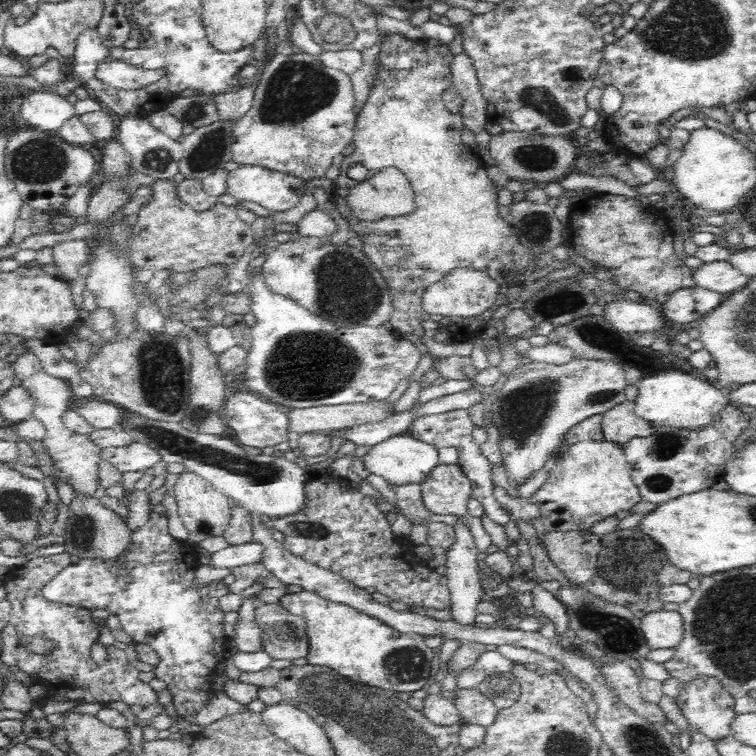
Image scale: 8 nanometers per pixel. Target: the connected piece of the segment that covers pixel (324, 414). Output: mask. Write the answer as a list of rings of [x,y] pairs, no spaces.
[[[385,401],[380,403],[350,406],[316,406],[313,408],[296,408],[287,411],[288,433],[304,435],[313,433],[330,433],[343,431],[368,422],[380,421],[390,413],[392,405]]]

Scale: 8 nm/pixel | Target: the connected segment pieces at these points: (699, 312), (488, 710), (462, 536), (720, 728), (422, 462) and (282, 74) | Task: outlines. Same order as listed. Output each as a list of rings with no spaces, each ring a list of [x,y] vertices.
[[[695,285],[692,288],[681,288],[673,292],[670,298],[662,303],[660,311],[675,325],[685,326],[688,322],[699,320],[705,314],[712,312],[724,303],[727,297],[725,294]]]
[[[476,689],[455,691],[456,699],[453,703],[460,716],[470,724],[490,726],[496,718],[498,708],[490,698],[484,696]]]
[[[454,514],[458,517],[458,522],[453,524],[455,540],[447,551],[447,579],[449,582],[449,589],[452,597],[451,613],[454,621],[458,621],[462,624],[476,624],[474,621],[476,614],[476,604],[480,602],[480,596],[482,596],[481,586],[483,581],[480,580],[478,573],[478,549],[476,548],[474,537],[470,531],[470,524],[468,524],[468,518],[462,516],[462,514]]]
[[[698,674],[692,680],[682,680],[678,692],[677,705],[689,721],[690,727],[699,728],[712,740],[718,740],[730,734],[731,722],[734,720],[735,700],[725,690],[723,682],[714,676]]]
[[[408,434],[396,436],[367,448],[368,452],[360,457],[364,468],[374,476],[381,476],[389,484],[419,484],[434,466],[439,464],[438,450],[428,444],[423,444]]]
[[[297,49],[292,54],[277,52],[266,62],[258,76],[250,110],[232,125],[232,160],[240,166],[261,166],[297,175],[303,180],[325,176],[332,158],[353,142],[357,115],[354,113],[356,98],[352,90],[350,75],[324,65],[318,56]]]

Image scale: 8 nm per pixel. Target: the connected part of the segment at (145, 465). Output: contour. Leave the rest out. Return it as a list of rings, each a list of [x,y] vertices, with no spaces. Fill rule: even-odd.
[[[134,442],[130,446],[102,448],[102,459],[116,466],[122,473],[139,472],[142,474],[163,460],[152,447],[138,442]]]

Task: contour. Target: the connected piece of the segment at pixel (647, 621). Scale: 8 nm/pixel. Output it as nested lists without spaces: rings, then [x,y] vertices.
[[[665,609],[641,618],[641,629],[648,650],[672,650],[683,639],[683,618],[678,611]]]

